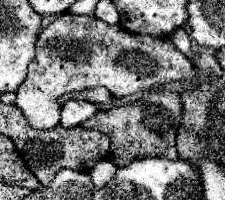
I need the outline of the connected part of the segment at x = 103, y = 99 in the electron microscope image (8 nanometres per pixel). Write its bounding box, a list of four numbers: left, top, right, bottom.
[59,88,113,106]

